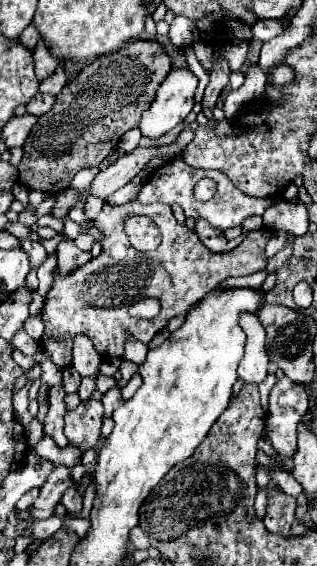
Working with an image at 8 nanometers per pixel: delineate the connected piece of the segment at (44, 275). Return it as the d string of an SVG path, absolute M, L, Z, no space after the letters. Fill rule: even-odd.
M50 252L45 262L36 270L39 281L38 292L43 298L46 297L48 290L50 290L50 286L52 286L52 270L54 270L56 264L58 264L56 252Z

